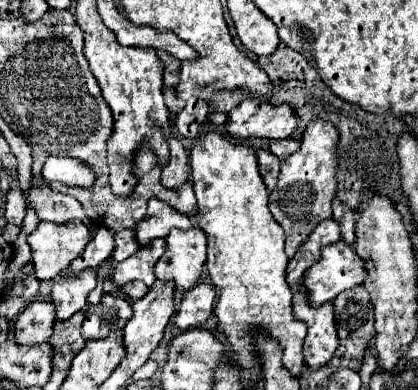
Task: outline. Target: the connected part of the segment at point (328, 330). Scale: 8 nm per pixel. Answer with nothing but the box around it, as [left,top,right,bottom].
[292,290,340,370]

